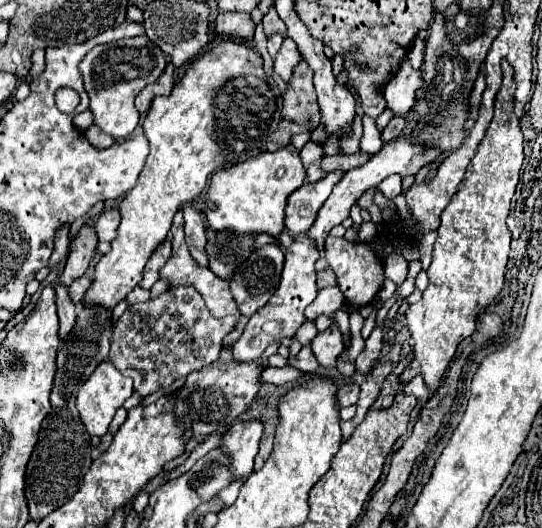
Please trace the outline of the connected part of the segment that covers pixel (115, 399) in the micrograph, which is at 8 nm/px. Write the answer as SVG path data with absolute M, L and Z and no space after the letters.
M101 362L77 394L81 422L91 436L103 436L123 402L133 394L133 380L125 378L111 362Z

